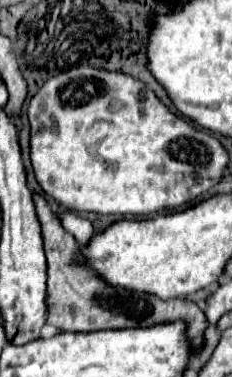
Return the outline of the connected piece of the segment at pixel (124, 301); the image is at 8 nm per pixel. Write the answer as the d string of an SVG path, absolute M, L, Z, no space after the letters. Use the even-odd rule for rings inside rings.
M33 195L37 207L37 219L41 223L43 247L49 265L47 281L47 305L49 317L47 323L59 331L99 331L99 329L123 329L123 327L151 327L157 323L169 323L183 319L187 321L187 333L197 339L207 327L203 311L185 299L159 299L155 295L143 295L139 291L127 291L123 287L111 287L99 275L93 275L93 269L87 261L79 257L79 245L73 235L69 235L57 213L41 195Z

